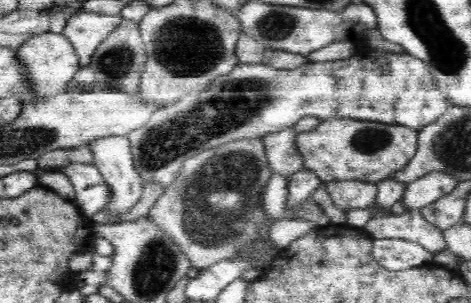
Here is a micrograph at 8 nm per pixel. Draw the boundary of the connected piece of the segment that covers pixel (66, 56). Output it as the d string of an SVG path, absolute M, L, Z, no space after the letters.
M48 31L33 36L19 46L18 57L23 68L27 69L27 78L31 89L34 90L35 101L67 92L79 68L79 57L76 56L74 44L63 33Z

